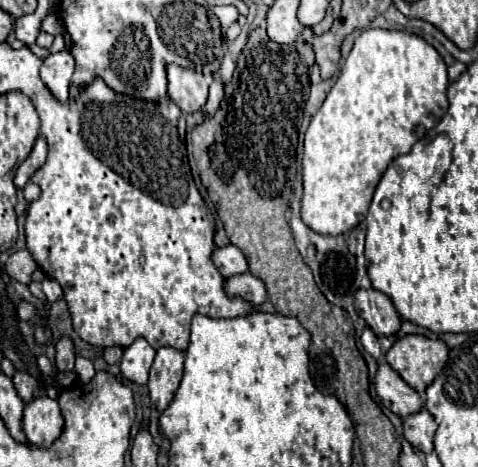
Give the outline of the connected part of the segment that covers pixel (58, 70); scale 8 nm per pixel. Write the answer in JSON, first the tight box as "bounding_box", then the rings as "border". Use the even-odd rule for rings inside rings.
{"bounding_box":[40,50,74,102],"border":[[[68,50],[50,54],[42,68],[40,68],[40,80],[46,84],[46,88],[52,92],[52,96],[60,102],[68,100],[68,86],[74,72],[74,58]]]}

